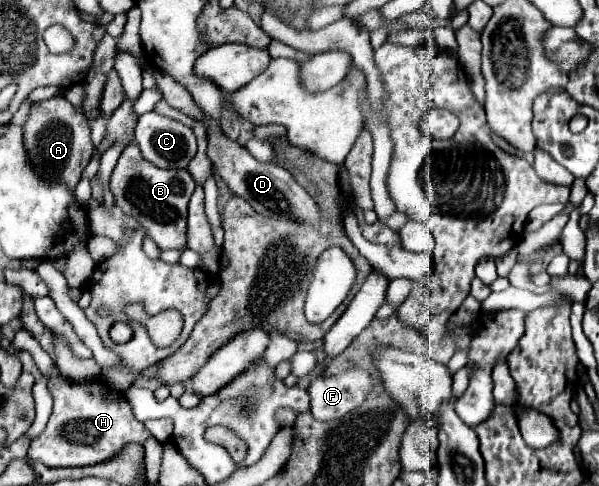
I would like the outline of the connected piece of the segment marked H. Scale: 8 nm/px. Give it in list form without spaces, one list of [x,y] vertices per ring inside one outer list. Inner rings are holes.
[[[61,378],[49,384],[53,396],[53,414],[41,436],[31,440],[27,458],[41,462],[49,468],[63,466],[89,466],[109,460],[125,444],[143,444],[149,438],[147,428],[133,416],[127,400],[121,394],[109,392],[101,378],[91,378],[83,382],[71,382]],[[73,422],[73,430],[63,430]]]

